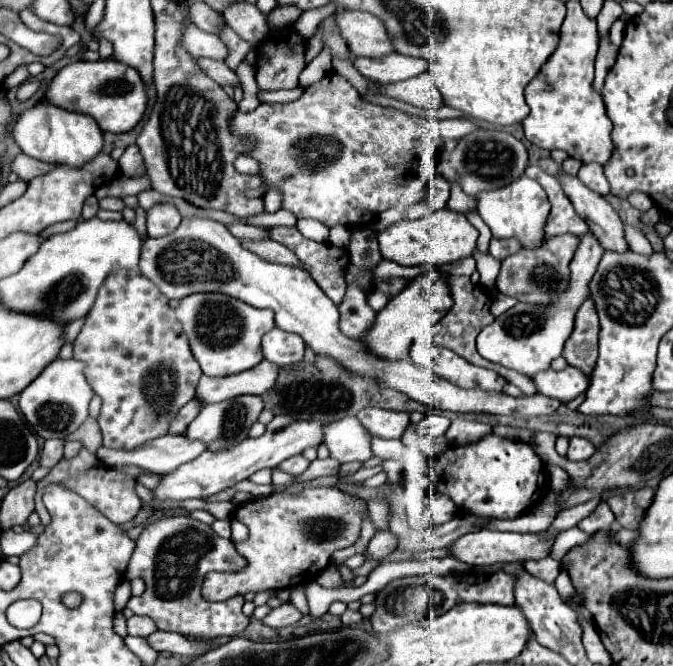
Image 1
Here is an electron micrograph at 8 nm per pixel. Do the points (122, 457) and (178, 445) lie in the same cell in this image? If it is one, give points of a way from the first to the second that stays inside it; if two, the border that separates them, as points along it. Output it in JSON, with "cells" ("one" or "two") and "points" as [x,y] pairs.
{"cells":"one","points":[[154,460]]}

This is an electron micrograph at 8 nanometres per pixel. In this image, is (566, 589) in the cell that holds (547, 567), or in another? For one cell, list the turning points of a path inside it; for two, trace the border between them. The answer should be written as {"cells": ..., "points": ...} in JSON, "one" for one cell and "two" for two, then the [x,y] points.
{"cells":"two","points":[[555,584],[556,578],[558,578],[558,576],[560,575],[562,564]]}

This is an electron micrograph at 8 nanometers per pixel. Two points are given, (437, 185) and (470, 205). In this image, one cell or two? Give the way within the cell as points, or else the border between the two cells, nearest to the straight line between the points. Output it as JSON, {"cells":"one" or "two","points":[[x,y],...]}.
{"cells":"two","points":[[446,209],[446,204],[448,203],[451,194],[451,183]]}

